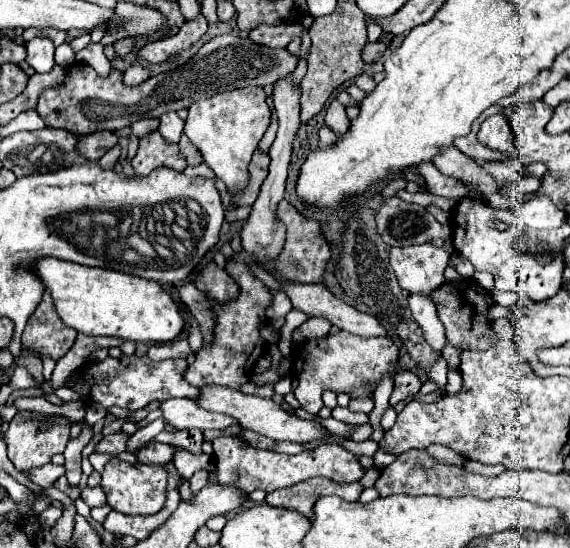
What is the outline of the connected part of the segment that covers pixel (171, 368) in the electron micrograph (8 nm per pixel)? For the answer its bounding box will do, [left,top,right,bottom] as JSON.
[74,356,200,410]

